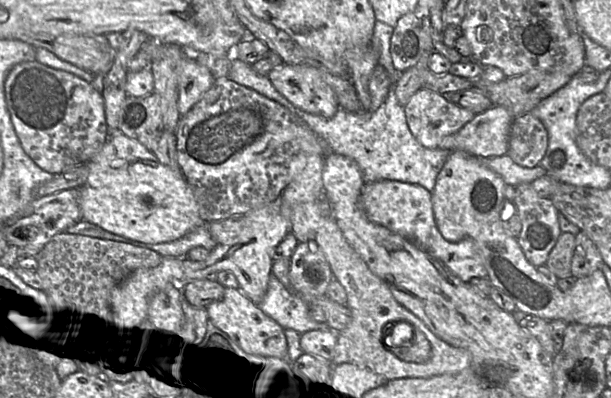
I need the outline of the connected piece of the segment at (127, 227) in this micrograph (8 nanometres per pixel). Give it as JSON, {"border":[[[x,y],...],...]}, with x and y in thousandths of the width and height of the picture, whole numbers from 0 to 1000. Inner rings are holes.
{"border":[[[178,329],[162,382],[137,412],[144,415],[144,442],[131,470],[133,553],[209,603],[206,611],[226,618],[282,608],[326,568],[337,568],[326,540],[314,475],[296,430],[265,415],[247,379],[198,329]]]}

